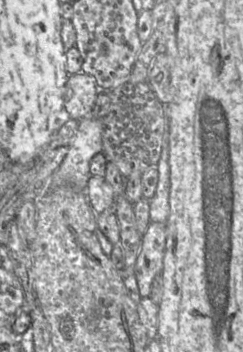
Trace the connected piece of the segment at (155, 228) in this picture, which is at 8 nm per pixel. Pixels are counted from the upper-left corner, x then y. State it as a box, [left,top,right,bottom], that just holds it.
[134,221,167,297]

